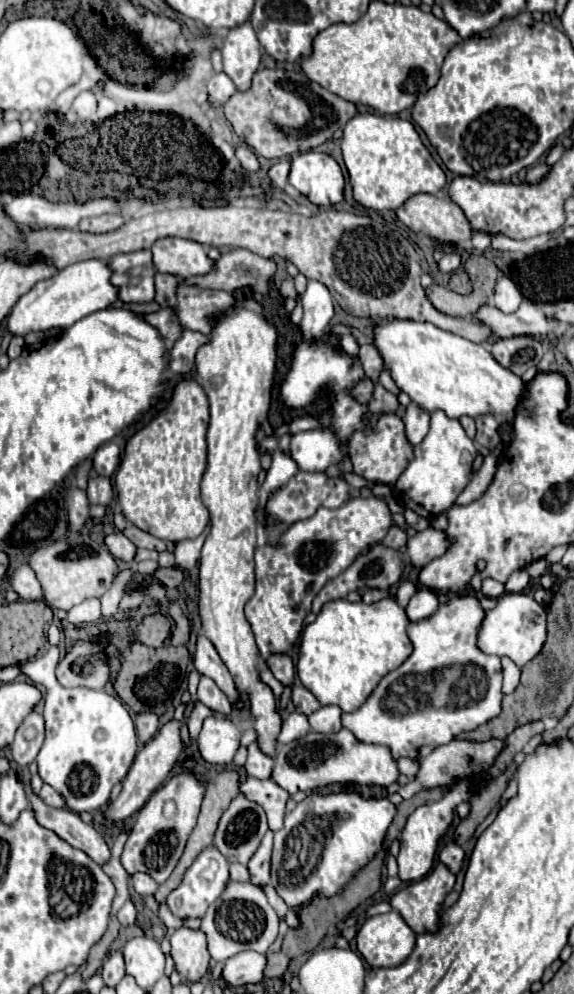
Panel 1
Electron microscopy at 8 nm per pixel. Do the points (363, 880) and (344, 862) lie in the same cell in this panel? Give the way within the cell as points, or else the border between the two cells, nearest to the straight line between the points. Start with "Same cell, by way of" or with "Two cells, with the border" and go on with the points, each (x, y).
Two cells, with the border (308, 903), (315, 894), (324, 894), (328, 897), (337, 895), (356, 874), (356, 871), (370, 862), (370, 859), (380, 850), (381, 844), (385, 839)

